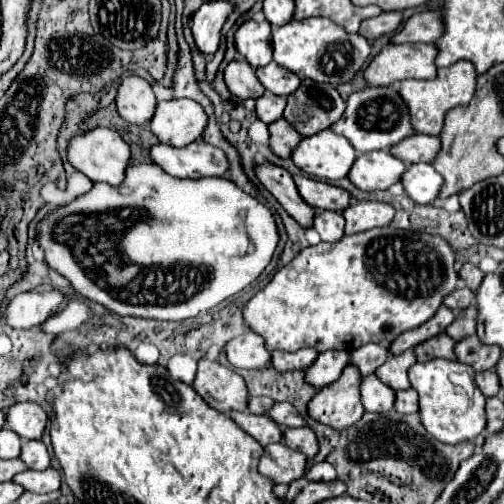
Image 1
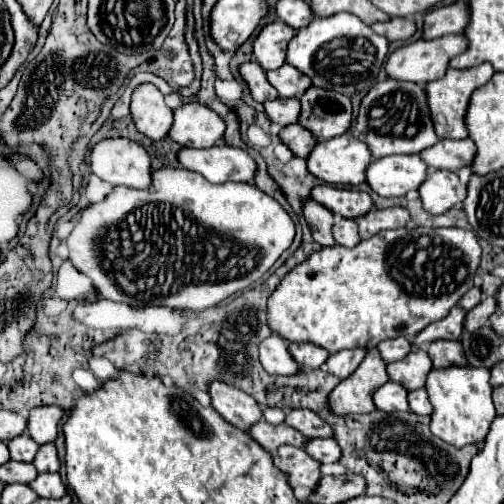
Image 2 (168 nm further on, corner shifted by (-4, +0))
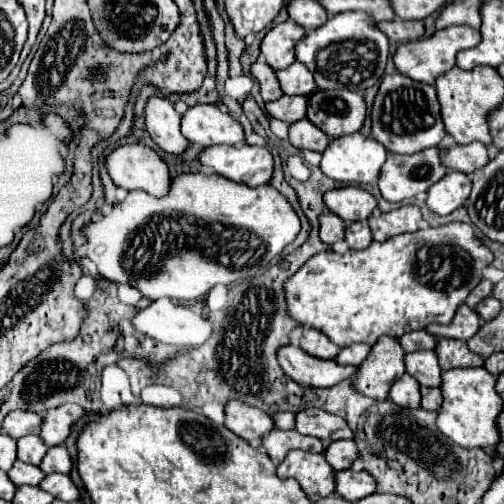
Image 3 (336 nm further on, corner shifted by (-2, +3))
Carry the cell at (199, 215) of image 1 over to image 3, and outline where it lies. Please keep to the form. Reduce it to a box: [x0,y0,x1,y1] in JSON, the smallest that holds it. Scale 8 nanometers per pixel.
[81,172,301,300]

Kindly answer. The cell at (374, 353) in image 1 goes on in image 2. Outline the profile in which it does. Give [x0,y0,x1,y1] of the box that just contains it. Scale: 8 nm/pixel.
[379,337,413,363]

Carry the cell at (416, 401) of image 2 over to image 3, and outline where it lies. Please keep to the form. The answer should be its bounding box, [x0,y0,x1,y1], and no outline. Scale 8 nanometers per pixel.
[421,386,441,410]

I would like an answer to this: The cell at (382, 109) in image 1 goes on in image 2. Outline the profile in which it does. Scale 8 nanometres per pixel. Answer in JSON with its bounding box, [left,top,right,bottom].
[349,79,439,159]

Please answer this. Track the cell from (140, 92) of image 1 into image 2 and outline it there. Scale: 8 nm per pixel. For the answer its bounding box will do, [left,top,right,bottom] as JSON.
[131,83,173,141]

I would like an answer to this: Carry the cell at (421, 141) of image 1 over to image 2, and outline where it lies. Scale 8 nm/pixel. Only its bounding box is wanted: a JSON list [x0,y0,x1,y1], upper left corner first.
[421,139,477,171]

